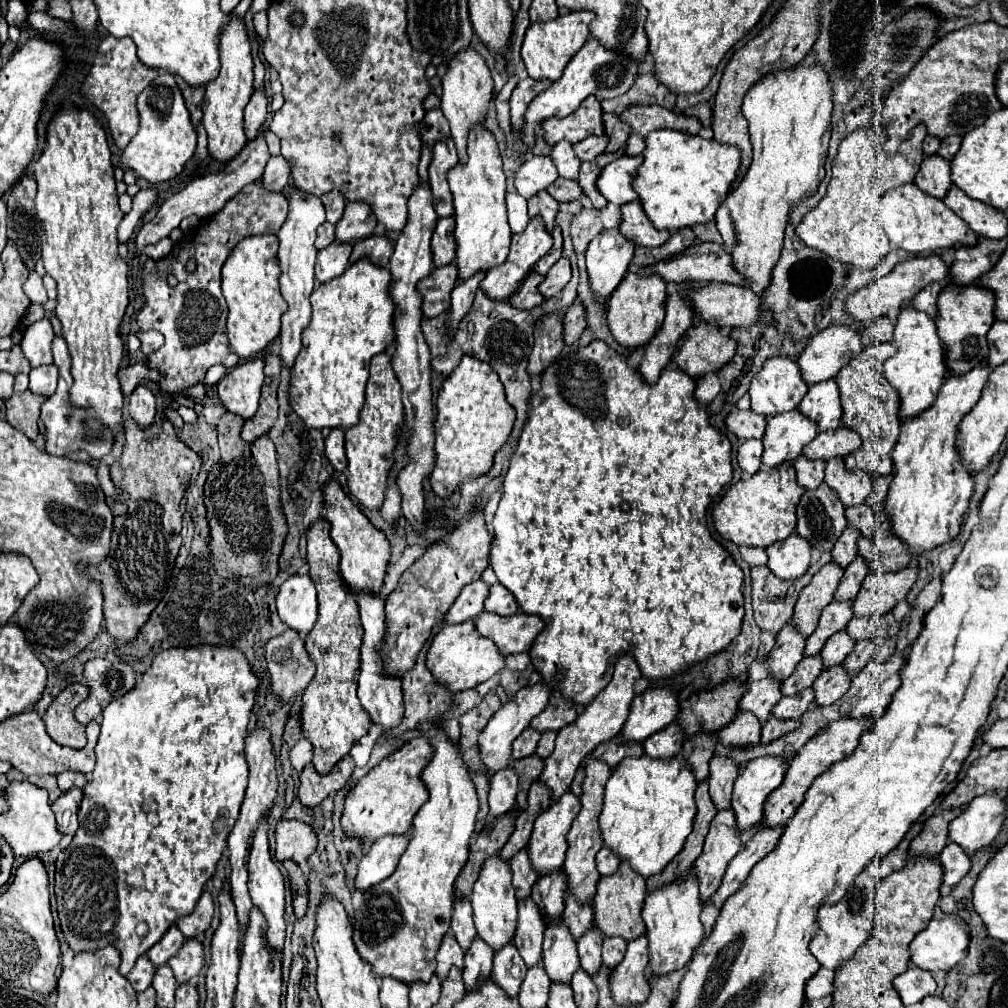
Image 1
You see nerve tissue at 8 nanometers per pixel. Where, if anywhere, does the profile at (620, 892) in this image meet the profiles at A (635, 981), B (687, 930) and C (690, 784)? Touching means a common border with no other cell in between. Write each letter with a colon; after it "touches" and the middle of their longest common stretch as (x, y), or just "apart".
A: touches (636, 936)
B: touches (641, 913)
C: touches (633, 868)

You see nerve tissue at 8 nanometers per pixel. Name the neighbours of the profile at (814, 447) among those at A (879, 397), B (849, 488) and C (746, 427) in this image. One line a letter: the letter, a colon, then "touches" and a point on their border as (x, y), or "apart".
A: touches (858, 435)
B: touches (835, 456)
C: apart

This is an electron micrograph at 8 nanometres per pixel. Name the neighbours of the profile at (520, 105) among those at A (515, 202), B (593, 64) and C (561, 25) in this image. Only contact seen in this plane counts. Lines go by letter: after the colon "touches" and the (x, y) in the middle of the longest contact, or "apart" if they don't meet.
A: apart
B: touches (529, 103)
C: touches (540, 79)

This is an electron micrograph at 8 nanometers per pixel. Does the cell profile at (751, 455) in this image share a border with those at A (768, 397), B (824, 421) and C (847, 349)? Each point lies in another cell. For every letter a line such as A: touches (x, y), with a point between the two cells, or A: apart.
A: apart
B: apart
C: apart

